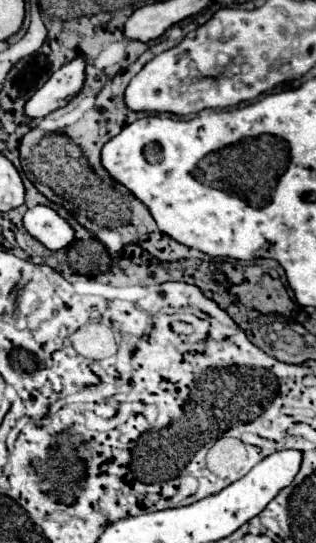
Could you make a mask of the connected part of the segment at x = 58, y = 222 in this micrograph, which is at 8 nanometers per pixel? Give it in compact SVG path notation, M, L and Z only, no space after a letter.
M35 206L23 216L25 230L49 250L61 250L71 244L73 228L49 206Z

